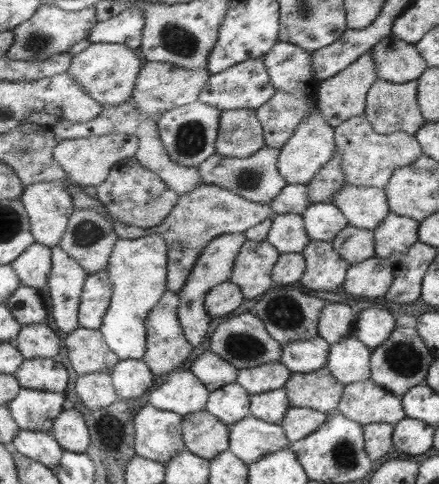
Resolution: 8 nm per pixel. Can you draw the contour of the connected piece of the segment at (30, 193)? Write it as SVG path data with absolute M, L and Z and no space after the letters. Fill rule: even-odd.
M57 180L56 182L40 182L25 187L21 200L27 208L31 219L31 231L36 237L36 243L54 248L61 243L67 231L69 220L75 211L74 192L71 192L72 180Z

